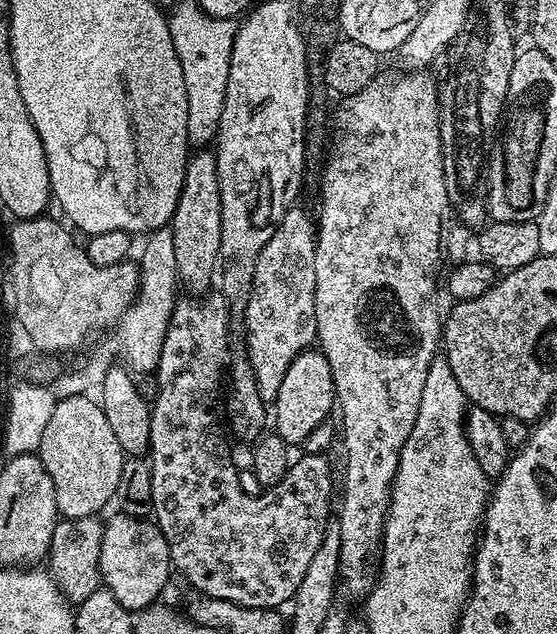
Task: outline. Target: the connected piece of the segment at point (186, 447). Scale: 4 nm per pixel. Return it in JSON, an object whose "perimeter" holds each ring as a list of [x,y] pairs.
{"perimeter":[[[209,292],[204,296],[185,296],[178,301],[177,306],[174,308],[173,318],[170,321],[170,327],[167,328],[166,339],[163,342],[162,355],[159,356],[159,362],[157,369],[155,371],[155,378],[157,378],[157,399],[154,397],[151,402],[151,409],[149,415],[151,416],[151,440],[149,441],[149,452],[147,455],[147,461],[149,467],[151,468],[151,496],[153,497],[153,513],[152,517],[155,519],[157,526],[163,532],[163,536],[167,540],[167,548],[169,549],[169,561],[171,563],[172,569],[177,570],[190,582],[191,585],[197,589],[196,593],[198,595],[207,597],[207,598],[218,598],[219,600],[227,600],[228,602],[234,602],[240,606],[248,606],[250,610],[272,610],[274,608],[281,608],[281,605],[292,603],[293,598],[296,596],[296,590],[299,588],[299,584],[303,582],[303,576],[307,573],[307,568],[311,567],[311,560],[314,559],[315,552],[318,552],[320,544],[323,542],[324,533],[327,532],[327,526],[330,519],[334,517],[335,514],[335,486],[333,490],[333,466],[324,458],[321,454],[305,454],[301,459],[294,461],[290,465],[289,471],[283,476],[283,480],[280,484],[275,487],[266,489],[264,493],[261,493],[254,498],[243,492],[243,489],[239,486],[239,480],[237,479],[238,467],[233,467],[233,462],[228,458],[227,455],[221,451],[221,426],[223,430],[223,422],[217,419],[217,414],[213,410],[222,409],[223,402],[223,379],[227,374],[227,363],[230,361],[231,353],[229,354],[229,321],[231,321],[231,315],[229,312],[229,305],[227,300],[221,295],[220,292]]]}

